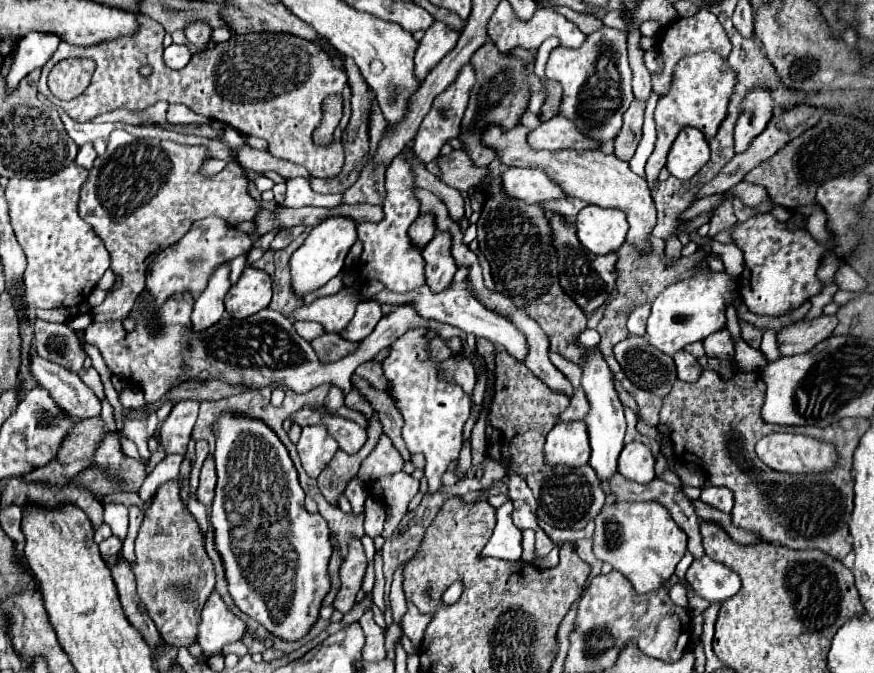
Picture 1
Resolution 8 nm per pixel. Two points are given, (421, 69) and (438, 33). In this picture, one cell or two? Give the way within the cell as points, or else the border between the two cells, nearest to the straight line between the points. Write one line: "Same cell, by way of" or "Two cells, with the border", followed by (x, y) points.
Same cell, by way of (438, 51)

